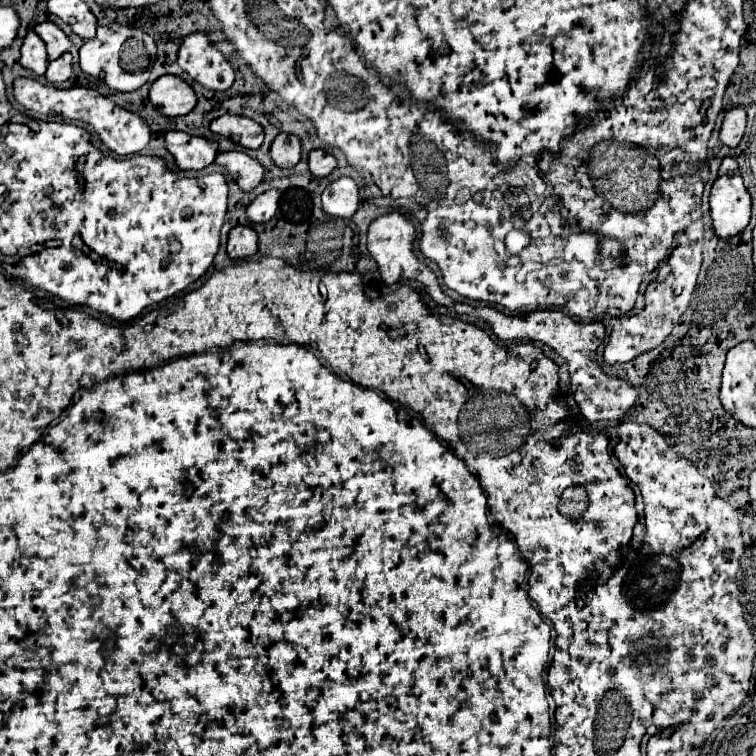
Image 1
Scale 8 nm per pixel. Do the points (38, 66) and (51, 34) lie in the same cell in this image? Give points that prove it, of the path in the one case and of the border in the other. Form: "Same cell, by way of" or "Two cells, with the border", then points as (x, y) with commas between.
Two cells, with the border (34, 30), (45, 43), (49, 61)

